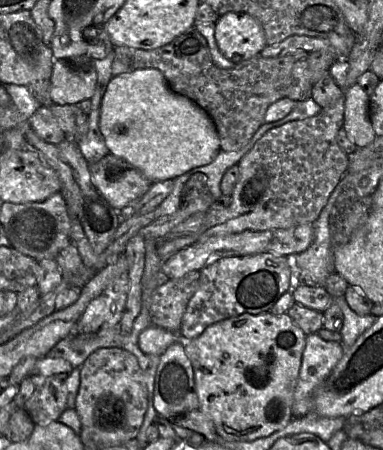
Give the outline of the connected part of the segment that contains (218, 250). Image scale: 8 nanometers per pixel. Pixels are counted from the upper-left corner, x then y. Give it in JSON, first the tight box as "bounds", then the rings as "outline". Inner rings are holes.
{"bounds":[160,224,314,279],"outline":[[[303,224],[289,229],[269,231],[244,231],[241,233],[211,237],[204,242],[188,246],[168,258],[161,264],[160,271],[169,279],[178,279],[192,270],[200,271],[205,266],[223,257],[248,254],[272,253],[277,256],[290,257],[304,252],[314,240],[312,224]]]}

